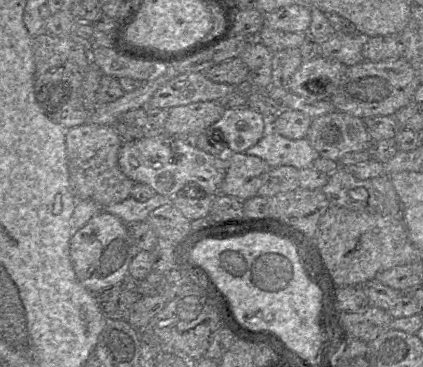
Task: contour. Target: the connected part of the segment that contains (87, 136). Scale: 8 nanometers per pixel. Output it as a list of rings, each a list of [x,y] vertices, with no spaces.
[[[86,123],[66,134],[70,185],[77,201],[92,200],[102,208],[130,197],[134,181],[120,169],[118,159],[123,141],[114,126]]]

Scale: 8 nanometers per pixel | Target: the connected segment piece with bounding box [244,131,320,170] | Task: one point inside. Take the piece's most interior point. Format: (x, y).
(276, 150)

